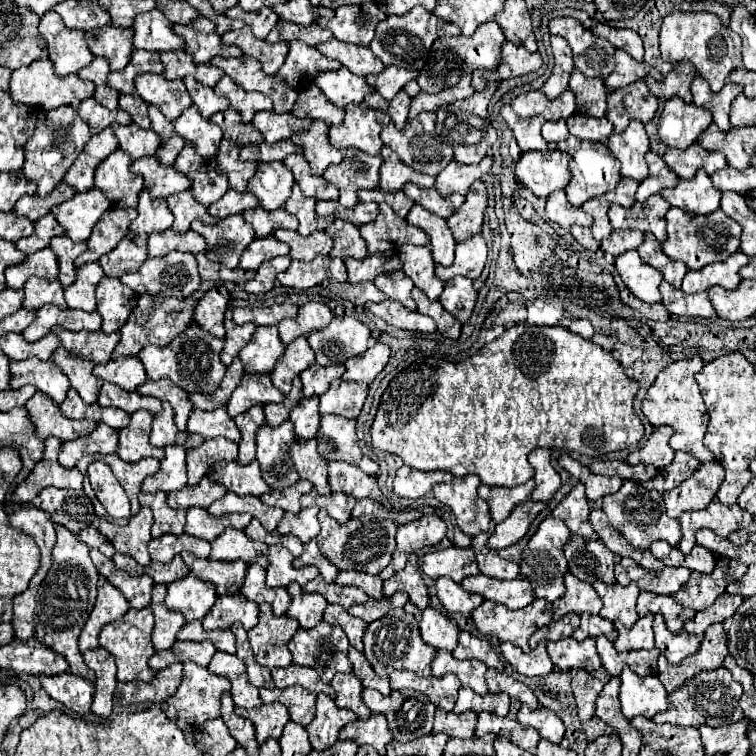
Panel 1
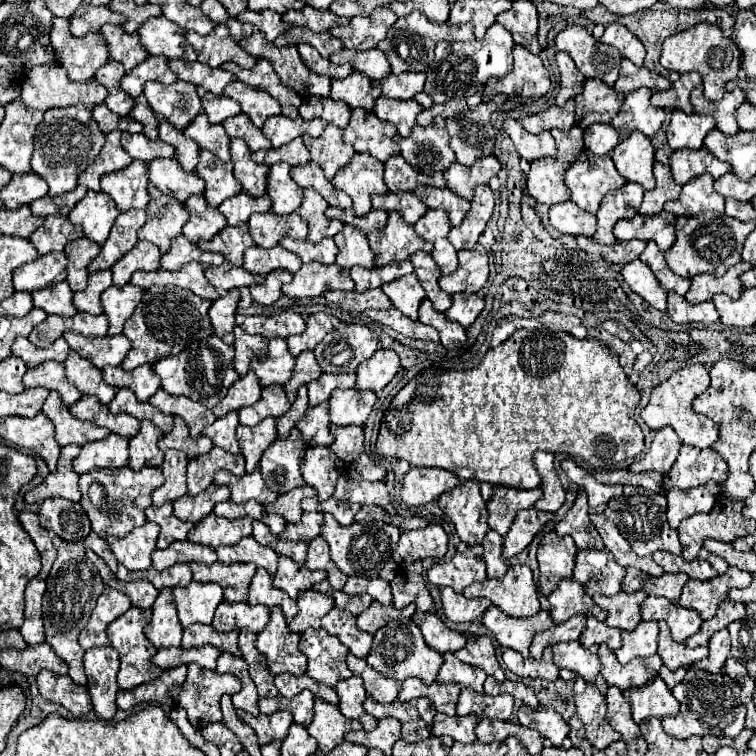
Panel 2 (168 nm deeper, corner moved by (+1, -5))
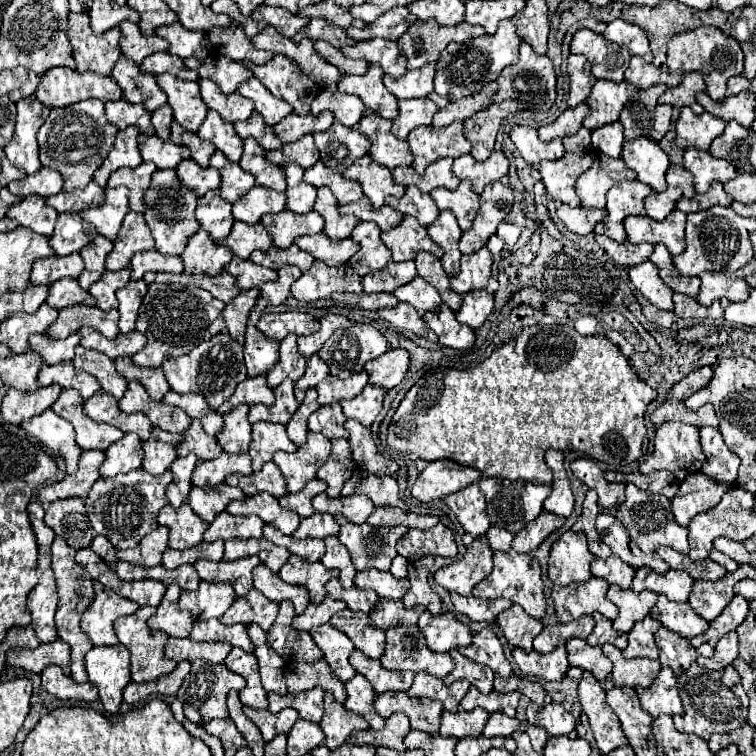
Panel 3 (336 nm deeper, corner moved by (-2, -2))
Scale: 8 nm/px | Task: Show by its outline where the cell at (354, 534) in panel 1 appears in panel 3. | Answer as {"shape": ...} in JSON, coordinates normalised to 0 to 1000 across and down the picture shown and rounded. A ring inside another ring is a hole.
{"shape":[[[444,680],[450,693],[447,714],[460,725],[471,754],[497,751],[516,754],[519,738],[524,735],[524,717],[540,698],[524,696],[489,696],[489,693],[466,693],[455,683]]]}

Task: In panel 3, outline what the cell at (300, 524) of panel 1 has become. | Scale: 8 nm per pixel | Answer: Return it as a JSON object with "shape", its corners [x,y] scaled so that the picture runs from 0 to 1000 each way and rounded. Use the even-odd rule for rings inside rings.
{"shape":[[[415,677],[413,683],[399,685],[386,712],[431,712],[431,709],[444,709],[444,704],[447,704],[447,693],[439,680]]]}

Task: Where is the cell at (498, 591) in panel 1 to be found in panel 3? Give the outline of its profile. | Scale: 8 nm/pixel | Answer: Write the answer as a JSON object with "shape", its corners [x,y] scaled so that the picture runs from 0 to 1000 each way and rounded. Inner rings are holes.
{"shape":[[[675,728],[669,733],[656,730],[653,733],[653,751],[648,762],[643,762],[635,772],[627,775],[624,786],[630,791],[672,791],[675,796],[683,796],[690,802],[690,807],[706,817],[717,817],[722,807],[722,794],[717,786],[717,765],[714,765],[714,746],[701,733],[685,733],[683,728]]]}

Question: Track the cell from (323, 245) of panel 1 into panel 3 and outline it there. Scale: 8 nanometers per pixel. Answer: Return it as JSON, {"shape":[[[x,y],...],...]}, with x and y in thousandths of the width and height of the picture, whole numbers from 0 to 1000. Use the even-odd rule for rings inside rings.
{"shape":[[[426,310],[415,312],[394,312],[389,323],[405,333],[410,333],[418,344],[426,344],[434,352],[450,352],[455,349],[468,333],[474,333],[474,323],[468,323],[466,315],[455,315],[447,320],[439,320],[429,315]]]}

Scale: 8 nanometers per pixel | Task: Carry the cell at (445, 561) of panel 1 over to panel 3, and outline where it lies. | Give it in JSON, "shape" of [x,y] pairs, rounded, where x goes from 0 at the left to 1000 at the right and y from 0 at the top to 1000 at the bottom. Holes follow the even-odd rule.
{"shape":[[[638,709],[638,712],[630,712],[630,714],[624,717],[624,722],[619,722],[619,728],[616,728],[616,733],[614,733],[611,741],[606,741],[606,743],[590,749],[590,751],[577,754],[577,757],[574,757],[574,770],[577,770],[579,775],[590,778],[590,780],[603,780],[606,786],[622,786],[624,778],[627,778],[635,767],[640,767],[648,757],[651,757],[651,728],[646,725],[643,709]]]}

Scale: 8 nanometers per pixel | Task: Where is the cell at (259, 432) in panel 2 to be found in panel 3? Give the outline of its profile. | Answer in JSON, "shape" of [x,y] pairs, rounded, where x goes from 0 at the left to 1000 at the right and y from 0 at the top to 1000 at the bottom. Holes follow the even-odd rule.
{"shape":[[[354,558],[333,561],[333,585],[331,585],[333,622],[341,624],[354,608],[360,608],[360,601],[368,595],[376,598],[392,595],[392,587],[386,587],[378,577],[378,566],[373,561],[354,561]]]}

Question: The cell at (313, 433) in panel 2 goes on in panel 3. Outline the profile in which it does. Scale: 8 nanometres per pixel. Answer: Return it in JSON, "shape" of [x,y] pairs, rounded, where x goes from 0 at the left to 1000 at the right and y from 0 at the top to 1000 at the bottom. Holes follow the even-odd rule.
{"shape":[[[431,534],[423,537],[413,550],[410,550],[410,561],[407,566],[413,571],[423,571],[429,574],[434,582],[439,579],[460,579],[460,571],[455,566],[455,548],[452,548],[452,537],[444,534]]]}

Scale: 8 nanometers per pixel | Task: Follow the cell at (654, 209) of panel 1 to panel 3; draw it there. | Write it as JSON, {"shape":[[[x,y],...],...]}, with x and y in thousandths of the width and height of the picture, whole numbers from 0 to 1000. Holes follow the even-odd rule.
{"shape":[[[889,278],[881,291],[862,291],[857,286],[831,286],[825,291],[825,302],[833,320],[876,320],[889,339],[905,333],[905,294],[907,283],[899,278]]]}

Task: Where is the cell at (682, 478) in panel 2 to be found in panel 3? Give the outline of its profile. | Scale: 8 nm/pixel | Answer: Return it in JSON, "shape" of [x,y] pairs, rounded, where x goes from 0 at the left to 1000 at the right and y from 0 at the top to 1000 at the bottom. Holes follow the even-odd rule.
{"shape":[[[950,566],[926,569],[926,593],[934,603],[934,611],[926,616],[926,624],[950,640],[971,640],[979,606],[963,598]]]}

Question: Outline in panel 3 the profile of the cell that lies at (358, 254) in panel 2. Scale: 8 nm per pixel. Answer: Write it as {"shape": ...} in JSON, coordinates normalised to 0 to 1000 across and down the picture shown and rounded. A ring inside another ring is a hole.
{"shape":[[[476,294],[466,304],[466,317],[476,325],[476,331],[460,344],[460,352],[466,352],[471,362],[484,365],[516,347],[516,333],[503,317],[503,302],[497,302],[497,296]]]}

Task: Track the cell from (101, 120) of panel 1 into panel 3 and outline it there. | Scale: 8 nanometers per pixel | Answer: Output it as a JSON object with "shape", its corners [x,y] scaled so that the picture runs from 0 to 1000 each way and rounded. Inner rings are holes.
{"shape":[[[167,132],[140,135],[140,156],[143,156],[146,164],[156,167],[159,172],[164,172],[169,167],[180,167],[190,177],[204,177],[198,151],[196,151],[196,146],[188,146],[188,143],[190,140],[175,138],[175,135],[167,135]]]}

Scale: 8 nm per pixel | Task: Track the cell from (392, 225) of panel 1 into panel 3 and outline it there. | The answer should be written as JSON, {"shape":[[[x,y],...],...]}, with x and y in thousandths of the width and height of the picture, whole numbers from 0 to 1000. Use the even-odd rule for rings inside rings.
{"shape":[[[534,286],[524,302],[505,307],[505,320],[519,333],[521,347],[548,344],[556,331],[566,331],[569,336],[585,341],[585,328],[569,317],[563,302],[550,296],[550,288],[545,286]]]}

